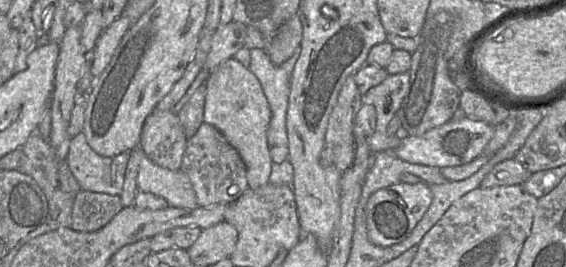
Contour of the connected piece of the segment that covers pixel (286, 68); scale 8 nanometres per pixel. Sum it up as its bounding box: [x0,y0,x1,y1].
[249,47,301,147]

